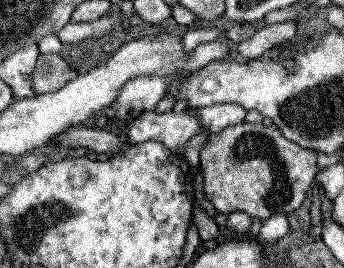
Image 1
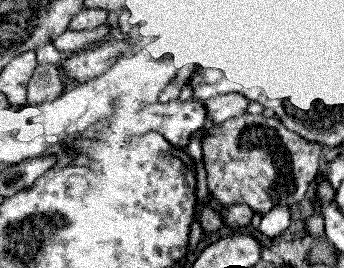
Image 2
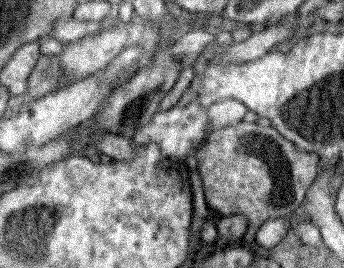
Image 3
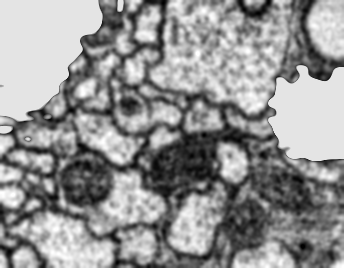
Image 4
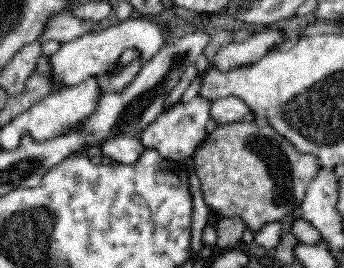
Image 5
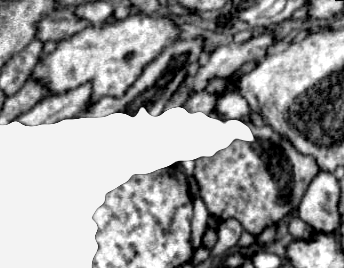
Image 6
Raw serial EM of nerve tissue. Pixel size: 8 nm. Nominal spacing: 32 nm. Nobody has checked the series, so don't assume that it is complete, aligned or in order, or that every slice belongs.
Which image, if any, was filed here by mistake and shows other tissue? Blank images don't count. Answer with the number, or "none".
4

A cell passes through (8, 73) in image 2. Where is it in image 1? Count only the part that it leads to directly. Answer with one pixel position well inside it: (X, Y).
(17, 71)

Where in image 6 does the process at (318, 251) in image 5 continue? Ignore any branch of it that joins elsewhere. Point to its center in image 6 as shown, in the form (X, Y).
(323, 259)

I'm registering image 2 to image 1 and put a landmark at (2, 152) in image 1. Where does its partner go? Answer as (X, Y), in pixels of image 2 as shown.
(0, 161)

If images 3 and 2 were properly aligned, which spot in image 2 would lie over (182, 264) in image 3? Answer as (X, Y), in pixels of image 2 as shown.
(185, 255)

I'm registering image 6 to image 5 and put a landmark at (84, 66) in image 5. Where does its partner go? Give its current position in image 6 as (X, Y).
(84, 66)

